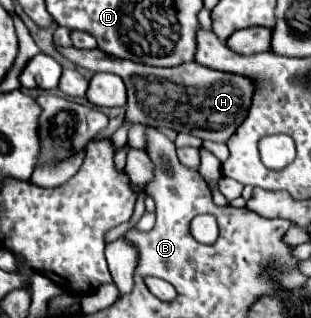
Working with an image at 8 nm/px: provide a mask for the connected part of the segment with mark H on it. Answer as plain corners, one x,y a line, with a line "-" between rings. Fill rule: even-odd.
58,48
70,62
92,72
110,72
118,74
128,90
126,122
138,122
142,126
154,128
172,128
176,132
194,134
200,140
226,142
234,130
244,122
250,98
252,82
248,78
210,70
198,62
188,62
174,68
154,68
130,60
118,60
102,50
78,50
78,48

